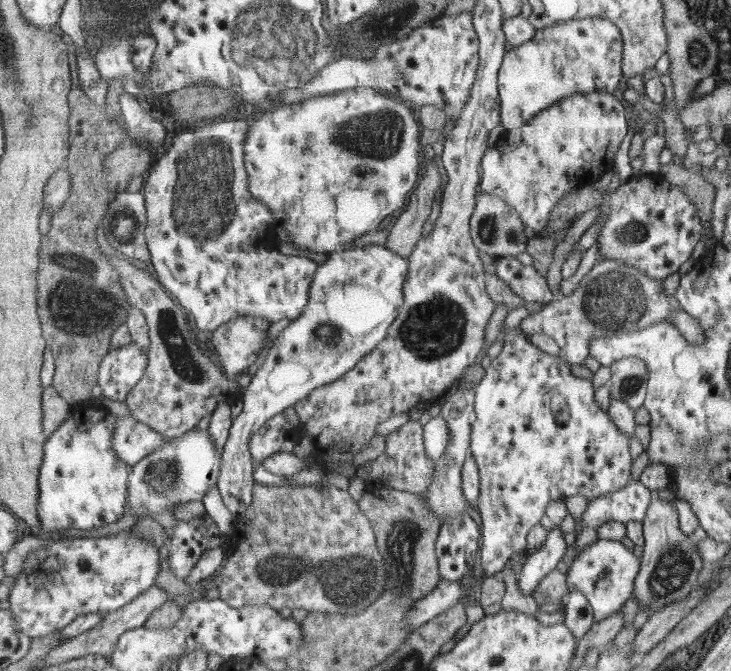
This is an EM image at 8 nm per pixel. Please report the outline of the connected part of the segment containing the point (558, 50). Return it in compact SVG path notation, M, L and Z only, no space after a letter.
M603 17L573 19L552 27L536 29L536 35L529 43L511 47L500 68L498 84L501 96L501 124L504 130L521 128L541 111L571 95L591 92L613 94L625 77L624 51L624 36L621 29L615 22Z

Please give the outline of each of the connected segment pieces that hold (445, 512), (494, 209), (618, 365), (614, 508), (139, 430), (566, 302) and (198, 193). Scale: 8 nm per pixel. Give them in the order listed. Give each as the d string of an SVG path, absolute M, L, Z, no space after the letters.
M457 390L447 396L447 400L441 406L440 416L448 423L450 429L449 445L444 456L436 464L436 474L431 486L426 492L429 509L444 522L447 516L467 513L469 498L465 496L462 471L468 460L471 449L471 425L475 422L475 390Z
M488 193L478 196L476 211L472 216L472 237L477 248L493 258L515 256L527 250L528 236L523 232L523 220L520 214L503 199Z
M627 357L626 359L619 359L617 362L610 366L611 370L611 386L612 397L627 402L630 408L634 410L644 407L646 397L648 396L648 380L649 369L648 364L639 357Z
M641 480L631 482L627 487L587 501L580 522L575 524L573 536L585 528L599 529L607 523L633 521L643 522L648 508L655 498L655 492Z
M132 416L116 420L114 432L113 449L117 457L131 468L169 442L169 439Z
M598 262L566 297L556 297L538 313L531 313L519 326L526 335L549 334L562 348L564 357L576 370L592 355L589 343L597 337L613 336L622 330L646 329L649 325L669 319L676 324L689 344L703 344L707 335L702 332L699 320L681 308L675 295L663 293L663 280L649 277L640 268L621 262Z
M236 117L193 132L184 129L177 133L170 149L154 161L142 188L148 214L145 234L154 270L171 296L193 316L200 335L205 337L237 317L265 317L271 322L299 318L309 304L309 288L321 264L305 256L277 253L263 246L263 242L259 244L261 238L267 238L267 230L277 223L277 218L249 189L245 164L249 124L250 117Z

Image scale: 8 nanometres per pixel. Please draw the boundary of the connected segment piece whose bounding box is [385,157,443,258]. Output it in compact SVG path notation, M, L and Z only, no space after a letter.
M432 157L426 162L425 176L409 196L405 210L395 220L388 234L385 244L387 248L405 258L413 254L423 237L423 224L429 221L429 212L433 210L433 202L439 195L441 184L443 176L439 172L439 164Z

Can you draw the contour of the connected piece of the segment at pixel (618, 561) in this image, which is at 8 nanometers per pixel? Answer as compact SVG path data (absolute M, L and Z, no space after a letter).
M599 539L597 543L585 547L579 556L573 557L573 562L568 569L567 584L569 593L563 597L564 605L562 612L566 612L571 592L583 592L588 596L589 602L594 608L596 622L617 614L625 602L633 594L637 575L641 568L641 559L637 558L633 551L629 550L623 542L618 540Z

